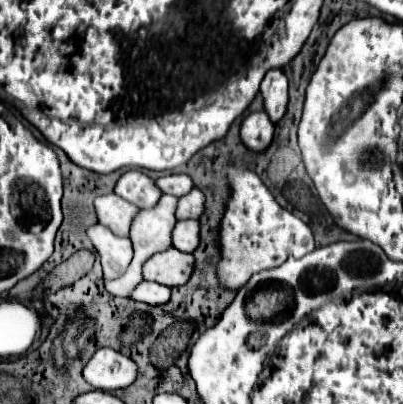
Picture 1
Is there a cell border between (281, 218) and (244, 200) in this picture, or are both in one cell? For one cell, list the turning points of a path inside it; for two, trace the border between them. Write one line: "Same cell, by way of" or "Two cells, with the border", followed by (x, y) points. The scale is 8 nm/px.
Same cell, by way of (273, 223), (256, 228), (254, 209)

